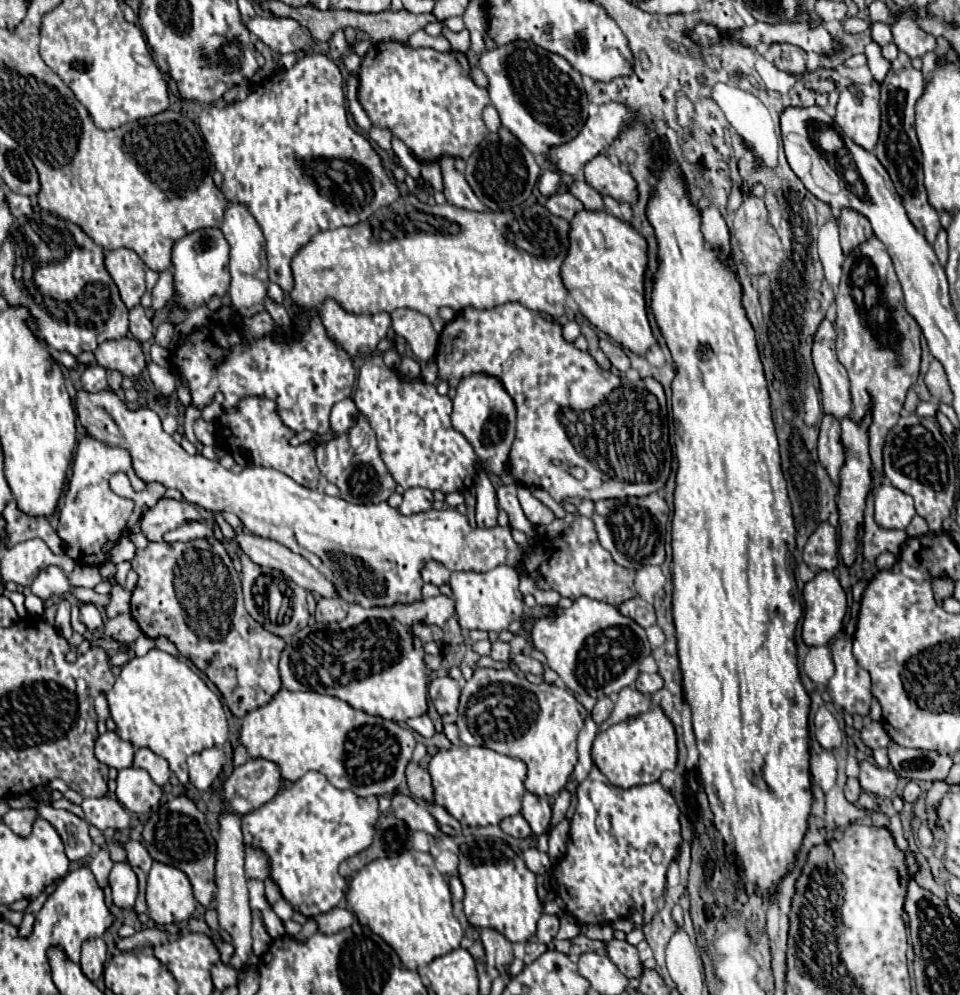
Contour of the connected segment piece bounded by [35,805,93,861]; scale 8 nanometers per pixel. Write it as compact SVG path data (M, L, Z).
M37 805L35 809L37 809L39 817L47 819L57 829L57 833L61 835L61 839L65 843L65 853L71 861L81 861L91 855L93 841L89 837L89 829L83 819L75 817L69 811L53 809L51 805Z

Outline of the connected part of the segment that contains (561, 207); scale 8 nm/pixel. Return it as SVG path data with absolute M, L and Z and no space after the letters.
M561 191L561 193L551 195L551 197L547 199L545 207L549 207L549 211L553 211L553 215L561 215L561 217L565 217L565 219L569 219L569 221L571 221L579 211L585 209L583 203L581 203L577 197L573 197L569 191Z

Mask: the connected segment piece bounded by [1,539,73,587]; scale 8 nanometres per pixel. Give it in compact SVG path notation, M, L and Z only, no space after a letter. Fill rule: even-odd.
M29 539L13 545L1 559L3 581L13 581L17 585L31 585L41 569L57 565L65 571L71 571L73 561L69 557L55 555L41 539Z

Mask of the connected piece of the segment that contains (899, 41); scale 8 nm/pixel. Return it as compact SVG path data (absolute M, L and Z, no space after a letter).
M901 17L891 25L893 41L899 47L899 51L913 57L923 57L927 51L935 51L937 41L933 35L921 31L909 17Z

